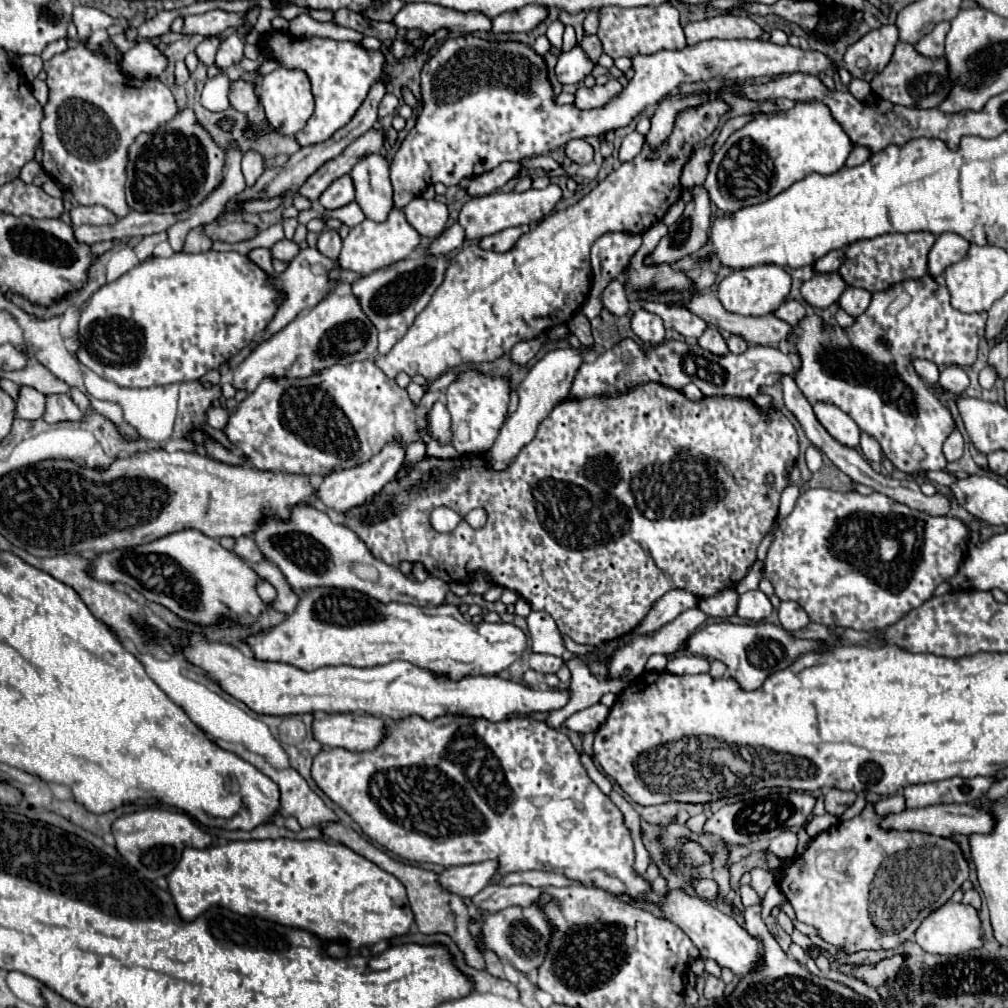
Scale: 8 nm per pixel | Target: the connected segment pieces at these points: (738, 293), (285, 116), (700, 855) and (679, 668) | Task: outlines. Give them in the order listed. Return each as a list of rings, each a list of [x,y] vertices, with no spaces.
[[[757,265],[757,267],[739,269],[739,271],[733,271],[731,275],[727,275],[719,283],[717,297],[723,305],[723,309],[727,309],[729,313],[761,317],[761,315],[775,313],[775,309],[779,309],[779,305],[789,295],[789,289],[791,289],[791,277],[783,267],[779,267],[779,265]]]
[[[283,67],[271,71],[269,75],[265,75],[261,79],[259,99],[263,103],[267,123],[275,131],[279,131],[281,135],[287,135],[287,137],[295,137],[305,127],[305,123],[309,121],[309,117],[311,117],[311,113],[315,109],[311,83],[309,83],[307,75],[301,73],[301,71],[291,71],[291,69],[283,69]]]
[[[687,841],[683,845],[683,853],[681,853],[683,865],[701,865],[701,863],[707,863],[707,861],[709,861],[709,855],[703,853],[703,849],[697,843]]]
[[[683,655],[683,657],[673,657],[667,663],[667,673],[673,675],[685,675],[685,673],[707,673],[709,671],[709,661],[705,657],[697,655]]]

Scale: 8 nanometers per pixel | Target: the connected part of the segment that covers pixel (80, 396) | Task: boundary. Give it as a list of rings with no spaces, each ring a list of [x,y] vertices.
[[[71,389],[71,399],[73,399],[73,403],[75,403],[81,411],[89,411],[89,409],[93,409],[89,397],[87,397],[83,391],[79,391],[79,389]]]

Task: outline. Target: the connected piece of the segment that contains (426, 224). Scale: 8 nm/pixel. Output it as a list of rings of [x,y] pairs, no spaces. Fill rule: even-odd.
[[[417,197],[415,201],[411,201],[405,209],[403,209],[409,225],[423,237],[437,237],[443,233],[445,223],[447,223],[447,207],[445,203],[437,201],[437,199],[421,199]]]

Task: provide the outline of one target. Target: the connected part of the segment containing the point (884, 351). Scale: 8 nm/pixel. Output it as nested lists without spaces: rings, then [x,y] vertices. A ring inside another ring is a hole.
[[[925,275],[921,279],[901,281],[899,285],[893,285],[887,291],[879,291],[873,295],[871,305],[863,315],[857,317],[855,325],[849,329],[843,327],[829,327],[821,329],[821,319],[815,313],[809,313],[791,335],[791,343],[797,347],[797,353],[803,361],[801,371],[795,375],[797,387],[805,395],[805,399],[815,405],[819,401],[839,407],[843,413],[847,413],[859,429],[869,433],[877,439],[877,443],[883,449],[883,455],[903,473],[925,473],[933,469],[945,469],[947,461],[943,455],[943,443],[945,439],[955,431],[955,421],[949,413],[949,409],[927,389],[925,381],[915,373],[911,365],[911,357],[927,359],[937,366],[956,364],[961,367],[971,366],[977,359],[977,345],[979,339],[985,333],[987,325],[987,313],[959,313],[949,303],[947,287],[941,287],[933,281],[931,275]],[[875,339],[887,339],[891,345],[881,347]]]

